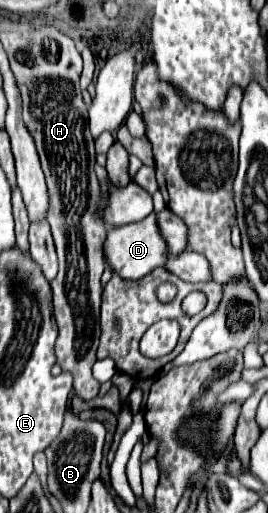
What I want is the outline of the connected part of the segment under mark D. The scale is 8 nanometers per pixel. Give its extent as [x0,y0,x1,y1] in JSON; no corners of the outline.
[102,212,168,280]

